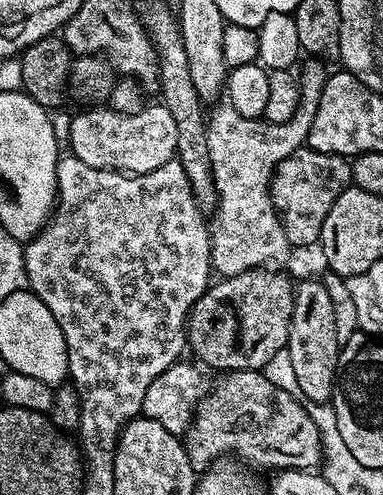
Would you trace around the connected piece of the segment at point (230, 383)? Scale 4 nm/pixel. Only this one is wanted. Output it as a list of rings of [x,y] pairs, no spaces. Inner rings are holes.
[[[234,369],[226,372],[218,385],[214,384],[205,394],[196,413],[189,432],[184,434],[185,450],[191,459],[191,467],[204,471],[215,461],[232,455],[236,460],[261,469],[284,471],[286,469],[304,469],[313,471],[322,464],[322,447],[319,427],[308,415],[304,404],[296,396],[281,390],[265,377],[264,372],[255,369]]]

